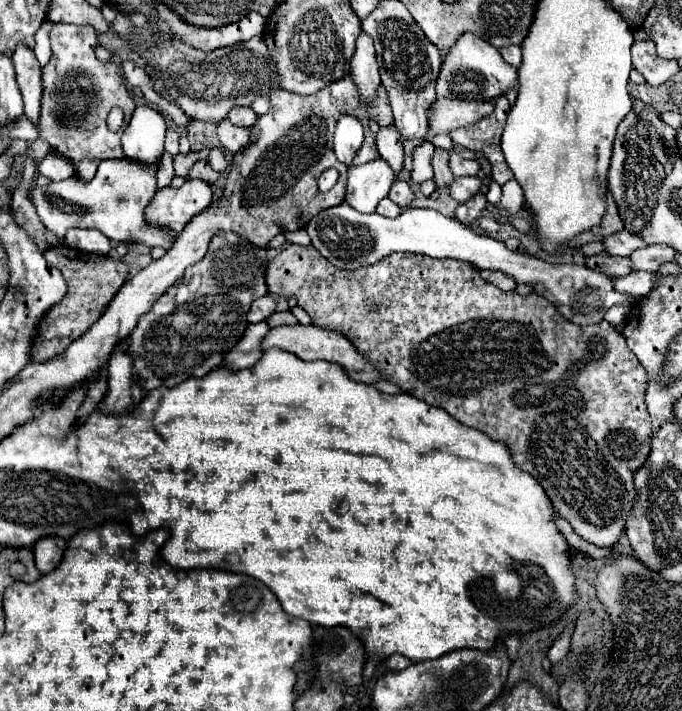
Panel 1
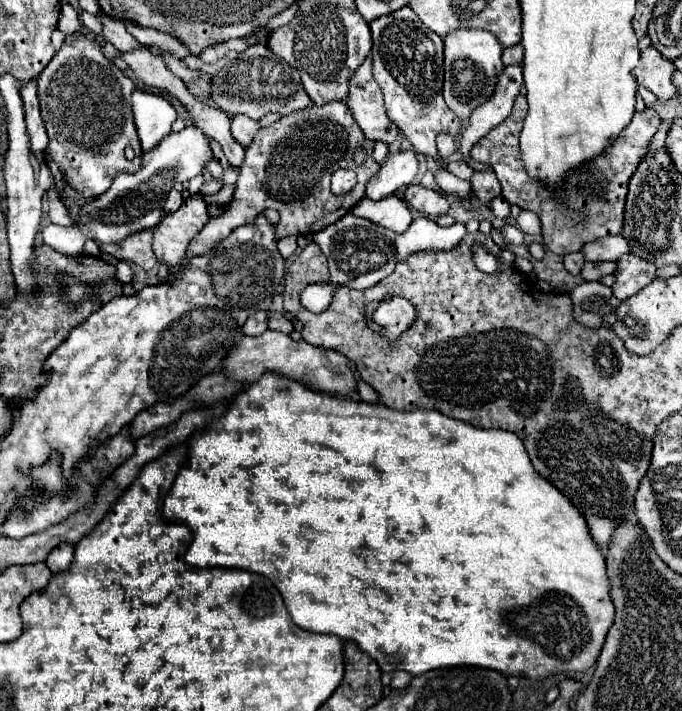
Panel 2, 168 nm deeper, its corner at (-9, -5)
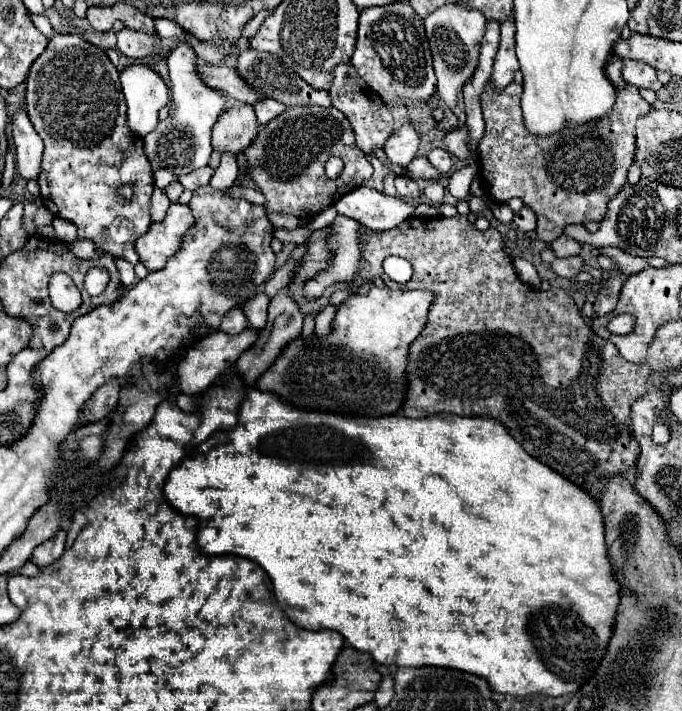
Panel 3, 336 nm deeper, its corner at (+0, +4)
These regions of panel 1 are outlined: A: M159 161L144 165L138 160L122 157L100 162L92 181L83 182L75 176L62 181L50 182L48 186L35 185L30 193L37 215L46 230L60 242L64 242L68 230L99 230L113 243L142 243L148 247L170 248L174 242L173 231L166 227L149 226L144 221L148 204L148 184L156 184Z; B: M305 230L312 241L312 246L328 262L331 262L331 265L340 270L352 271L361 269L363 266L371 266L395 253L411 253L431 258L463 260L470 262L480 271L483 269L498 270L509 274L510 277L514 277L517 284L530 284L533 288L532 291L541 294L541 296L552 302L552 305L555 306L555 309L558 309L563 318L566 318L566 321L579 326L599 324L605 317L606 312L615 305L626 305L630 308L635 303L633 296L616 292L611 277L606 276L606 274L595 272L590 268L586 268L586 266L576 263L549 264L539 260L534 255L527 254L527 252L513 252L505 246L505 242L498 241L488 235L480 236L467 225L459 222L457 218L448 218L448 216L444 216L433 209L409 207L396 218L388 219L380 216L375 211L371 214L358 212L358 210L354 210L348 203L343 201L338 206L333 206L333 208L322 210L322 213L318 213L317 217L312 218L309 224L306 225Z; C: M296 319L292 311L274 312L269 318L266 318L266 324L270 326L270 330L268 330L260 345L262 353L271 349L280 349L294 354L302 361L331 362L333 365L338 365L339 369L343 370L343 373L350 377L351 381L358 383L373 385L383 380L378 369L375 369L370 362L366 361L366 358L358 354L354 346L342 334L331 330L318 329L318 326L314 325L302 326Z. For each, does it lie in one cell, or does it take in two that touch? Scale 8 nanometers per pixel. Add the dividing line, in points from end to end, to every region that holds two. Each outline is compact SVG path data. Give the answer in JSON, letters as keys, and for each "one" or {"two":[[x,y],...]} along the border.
{"A":"one","B":"one","C":{"two":[[298,324],[278,325],[270,328]]}}

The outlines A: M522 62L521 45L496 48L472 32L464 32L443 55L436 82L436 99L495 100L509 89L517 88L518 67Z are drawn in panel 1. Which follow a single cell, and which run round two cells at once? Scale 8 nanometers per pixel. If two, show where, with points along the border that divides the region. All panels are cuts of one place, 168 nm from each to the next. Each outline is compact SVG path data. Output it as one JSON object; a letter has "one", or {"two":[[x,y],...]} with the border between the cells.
{"A":{"two":[[499,49],[501,57],[517,68]]}}

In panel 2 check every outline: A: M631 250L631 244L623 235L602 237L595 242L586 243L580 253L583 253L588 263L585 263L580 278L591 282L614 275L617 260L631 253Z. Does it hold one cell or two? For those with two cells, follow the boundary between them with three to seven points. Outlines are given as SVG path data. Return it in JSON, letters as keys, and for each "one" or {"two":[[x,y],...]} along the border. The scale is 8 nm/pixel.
{"A":{"two":[[588,262],[606,260],[615,262]]}}

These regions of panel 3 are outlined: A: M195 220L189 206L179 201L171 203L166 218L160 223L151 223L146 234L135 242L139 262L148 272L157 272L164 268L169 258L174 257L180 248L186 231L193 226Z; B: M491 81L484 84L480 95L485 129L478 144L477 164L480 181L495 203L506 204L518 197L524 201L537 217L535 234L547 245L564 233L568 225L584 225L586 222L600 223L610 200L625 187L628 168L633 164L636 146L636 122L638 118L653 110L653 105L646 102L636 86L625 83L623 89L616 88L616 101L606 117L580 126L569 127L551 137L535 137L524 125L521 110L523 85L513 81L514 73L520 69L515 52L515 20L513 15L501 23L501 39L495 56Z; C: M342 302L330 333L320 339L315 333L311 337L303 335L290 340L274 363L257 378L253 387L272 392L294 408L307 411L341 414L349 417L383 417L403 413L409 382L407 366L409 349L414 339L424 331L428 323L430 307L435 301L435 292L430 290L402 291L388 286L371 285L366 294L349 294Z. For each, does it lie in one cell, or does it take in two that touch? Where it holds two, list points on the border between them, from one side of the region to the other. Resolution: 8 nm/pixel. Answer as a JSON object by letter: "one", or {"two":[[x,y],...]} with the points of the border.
{"A":"one","B":{"two":[[491,81],[496,88],[504,88],[513,81]]},"C":"one"}

